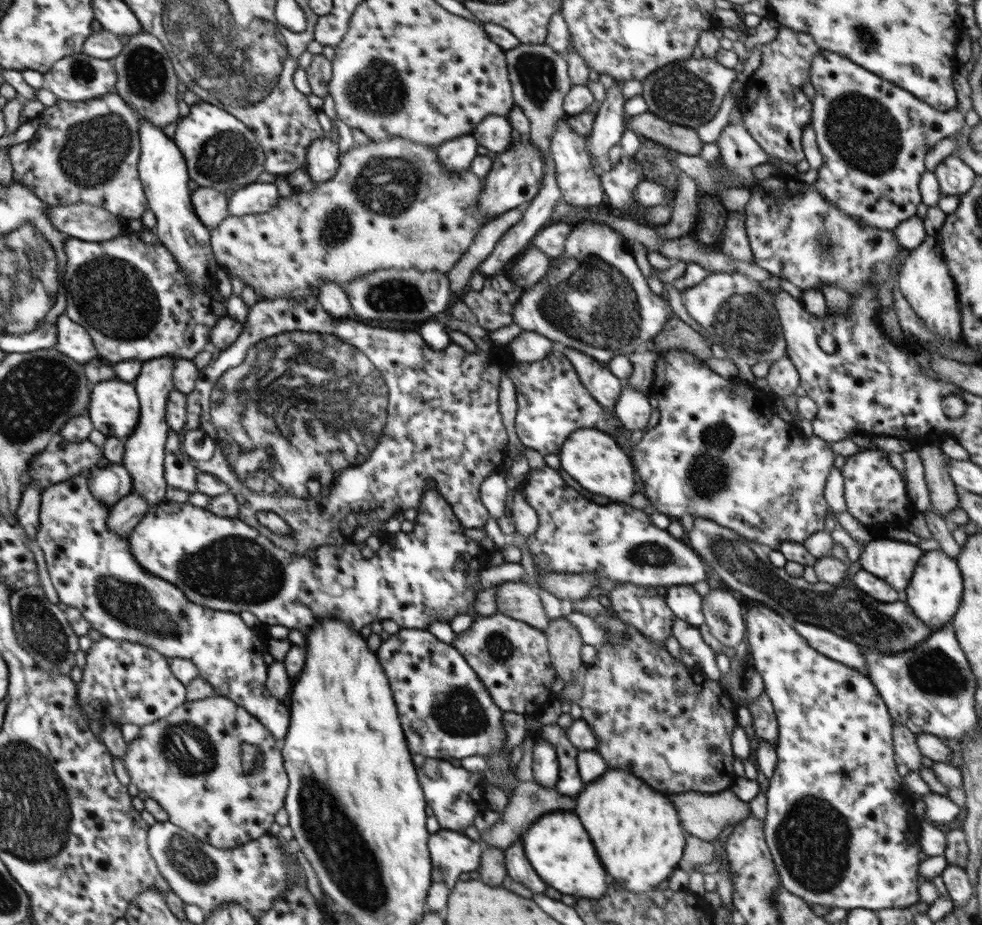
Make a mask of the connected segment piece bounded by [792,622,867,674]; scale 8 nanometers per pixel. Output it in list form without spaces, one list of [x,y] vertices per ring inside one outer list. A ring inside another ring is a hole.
[[[795,622],[792,625],[799,632],[799,635],[803,636],[808,644],[820,654],[867,674],[862,654],[863,647],[859,644],[842,638],[830,630],[824,630],[819,626],[812,626],[812,624],[805,622]]]

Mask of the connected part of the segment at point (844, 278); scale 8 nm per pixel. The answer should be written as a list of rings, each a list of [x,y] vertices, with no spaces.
[[[787,174],[776,175],[764,178],[763,180],[756,179],[754,184],[749,188],[751,197],[748,201],[748,204],[745,206],[746,222],[745,228],[754,256],[754,263],[756,263],[760,268],[764,268],[766,272],[769,272],[771,275],[779,276],[781,279],[786,279],[792,284],[795,284],[799,289],[802,289],[805,293],[813,289],[814,291],[819,290],[823,286],[829,284],[830,286],[835,286],[848,292],[855,292],[859,290],[863,284],[869,284],[871,280],[875,280],[875,284],[880,286],[882,282],[890,280],[892,276],[899,275],[901,269],[901,261],[898,260],[898,252],[902,250],[902,247],[899,246],[896,237],[893,235],[891,230],[884,230],[881,228],[876,228],[873,226],[868,226],[862,224],[856,217],[846,214],[844,211],[841,211],[836,205],[829,203],[826,199],[821,197],[821,194],[817,191],[816,187],[804,183],[803,181],[798,181],[796,178],[792,178]]]

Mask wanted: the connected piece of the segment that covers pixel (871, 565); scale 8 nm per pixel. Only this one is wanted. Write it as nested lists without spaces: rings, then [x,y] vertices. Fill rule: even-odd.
[[[885,537],[866,544],[859,561],[862,569],[885,580],[904,597],[922,555],[918,545]]]

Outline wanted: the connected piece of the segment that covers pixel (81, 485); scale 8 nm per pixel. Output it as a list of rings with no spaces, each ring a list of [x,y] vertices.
[[[88,469],[88,471],[83,471],[80,474],[72,476],[68,480],[53,484],[51,487],[44,489],[44,492],[42,493],[39,512],[39,529],[35,536],[35,540],[44,552],[46,566],[61,605],[65,608],[74,607],[80,610],[80,612],[83,612],[84,618],[90,623],[91,628],[98,630],[104,637],[111,638],[112,640],[126,640],[132,641],[133,643],[148,645],[150,648],[158,649],[158,651],[163,653],[169,660],[175,659],[176,657],[191,660],[197,665],[199,676],[212,685],[215,695],[228,697],[230,700],[235,701],[237,705],[242,705],[252,716],[255,716],[271,731],[279,743],[282,743],[282,740],[288,732],[290,711],[287,700],[280,700],[279,698],[272,696],[268,690],[268,664],[266,664],[263,659],[265,653],[268,652],[268,644],[265,641],[265,638],[258,638],[258,634],[252,630],[252,627],[248,627],[242,622],[242,618],[238,616],[238,613],[232,614],[232,611],[224,612],[212,610],[204,608],[202,605],[195,604],[195,602],[192,602],[178,585],[172,584],[171,581],[164,580],[163,577],[154,576],[151,572],[148,572],[146,568],[143,568],[143,565],[135,559],[135,555],[132,553],[128,537],[118,536],[115,532],[111,531],[111,527],[108,525],[108,518],[110,518],[110,504],[104,504],[103,501],[99,500],[89,488],[90,474],[92,474],[92,472],[94,472],[94,470]]]

